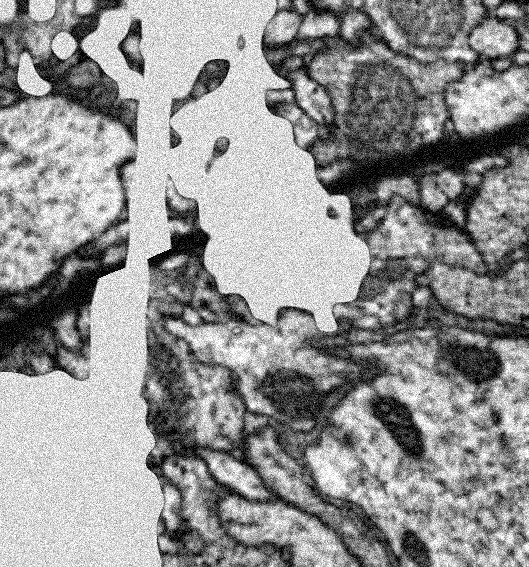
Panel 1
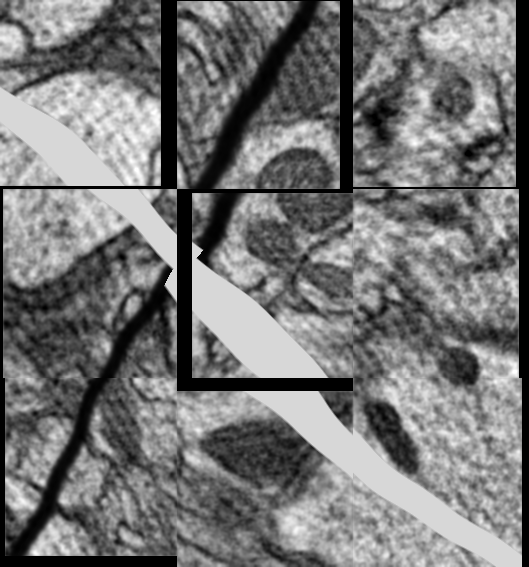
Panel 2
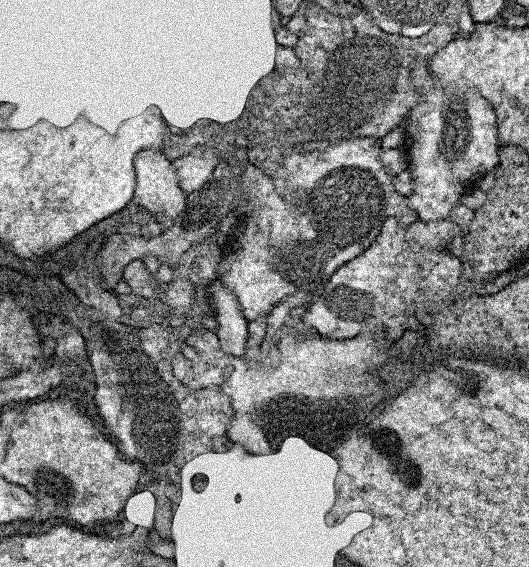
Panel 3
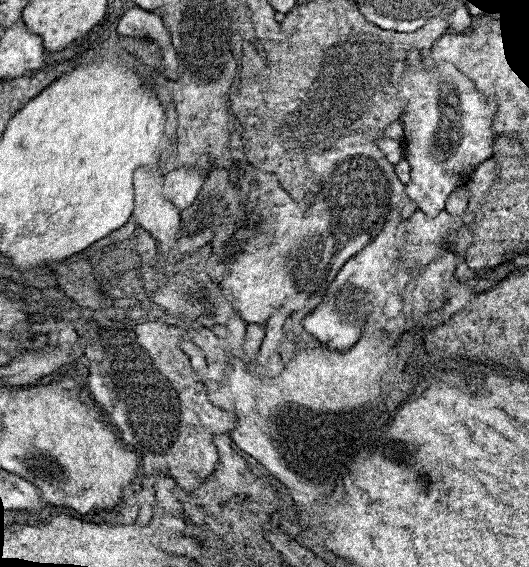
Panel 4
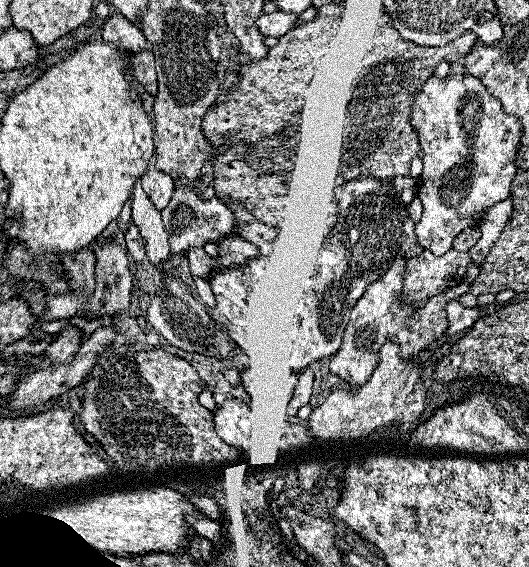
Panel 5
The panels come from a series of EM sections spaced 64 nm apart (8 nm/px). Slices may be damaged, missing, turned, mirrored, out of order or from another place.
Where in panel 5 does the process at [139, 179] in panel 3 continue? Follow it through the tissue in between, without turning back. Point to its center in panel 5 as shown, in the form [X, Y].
[151, 223]

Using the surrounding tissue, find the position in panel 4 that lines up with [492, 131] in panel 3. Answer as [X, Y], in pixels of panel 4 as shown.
[485, 124]

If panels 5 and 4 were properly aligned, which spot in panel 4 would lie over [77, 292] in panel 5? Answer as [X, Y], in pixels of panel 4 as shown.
[70, 285]

